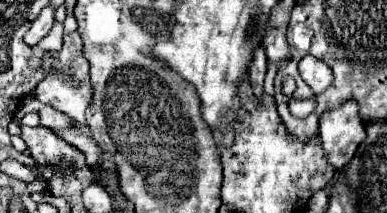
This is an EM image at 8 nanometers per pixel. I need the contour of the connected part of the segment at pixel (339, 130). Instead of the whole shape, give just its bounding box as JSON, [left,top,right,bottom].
[319,99,367,169]

